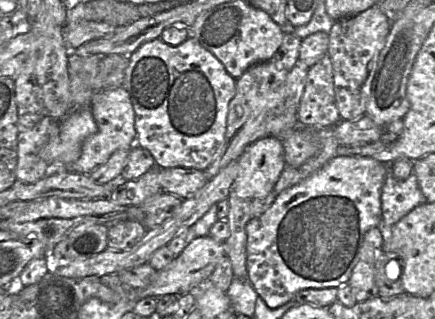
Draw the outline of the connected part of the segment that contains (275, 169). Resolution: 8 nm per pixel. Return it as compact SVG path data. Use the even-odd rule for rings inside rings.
M266 136L253 142L238 163L239 173L232 185L236 195L248 201L267 196L286 167L282 140Z

